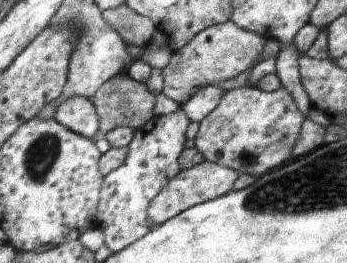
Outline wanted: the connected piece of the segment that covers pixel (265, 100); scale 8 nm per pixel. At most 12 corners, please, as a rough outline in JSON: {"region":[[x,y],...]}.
{"region":[[287,88],[225,92],[194,146],[261,177],[287,162],[305,120]]}

